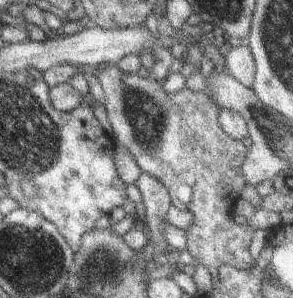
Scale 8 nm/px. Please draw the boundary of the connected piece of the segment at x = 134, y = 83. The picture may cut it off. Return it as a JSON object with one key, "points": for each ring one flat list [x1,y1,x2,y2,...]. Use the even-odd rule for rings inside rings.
{"points":[[116,63,95,67,95,79,103,90,104,108,109,125,117,143,127,147,135,165,143,173,157,178,160,185,168,191,170,203,181,211,189,211,193,217,189,227,185,229,185,250,192,258,194,265,204,268,218,268,227,264,238,270,249,268,254,259,249,255,248,247,254,229,248,225,238,226,233,222,231,208,238,198,243,184,240,181,241,162,247,148,241,140,225,135,217,125,217,105,202,91,194,92,184,85,173,92,165,93,161,89,161,81,152,77,143,77,136,73,121,73]]}

